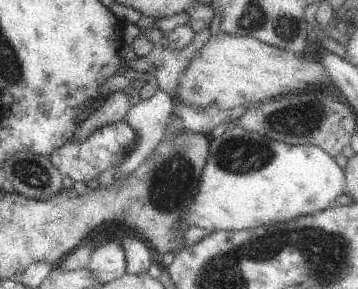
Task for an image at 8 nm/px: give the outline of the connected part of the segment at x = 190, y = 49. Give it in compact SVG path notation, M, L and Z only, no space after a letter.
M157 28L140 29L139 33L147 40L154 43L153 49L147 53L145 59L150 62L150 66L155 67L155 81L161 91L165 91L170 97L175 93L175 85L177 79L181 77L181 73L185 71L191 57L197 53L197 49L201 49L201 45L205 45L205 41L210 37L209 28L199 31L193 35L193 39L181 47L181 49L167 49L165 41L161 39L162 31Z

